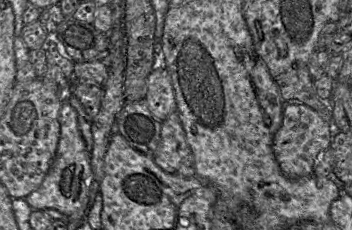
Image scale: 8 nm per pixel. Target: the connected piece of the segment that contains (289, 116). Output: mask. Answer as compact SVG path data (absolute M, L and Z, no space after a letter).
M283 102L283 120L273 138L273 152L284 175L291 179L312 175L319 157L330 147L331 123L303 103Z

